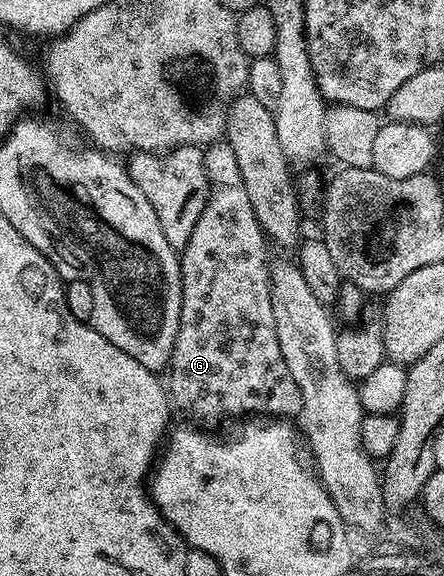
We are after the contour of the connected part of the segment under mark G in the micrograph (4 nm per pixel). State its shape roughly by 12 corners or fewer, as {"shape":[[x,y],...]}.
{"shape":[[233,147],[179,253],[165,385],[203,421],[295,419]]}

